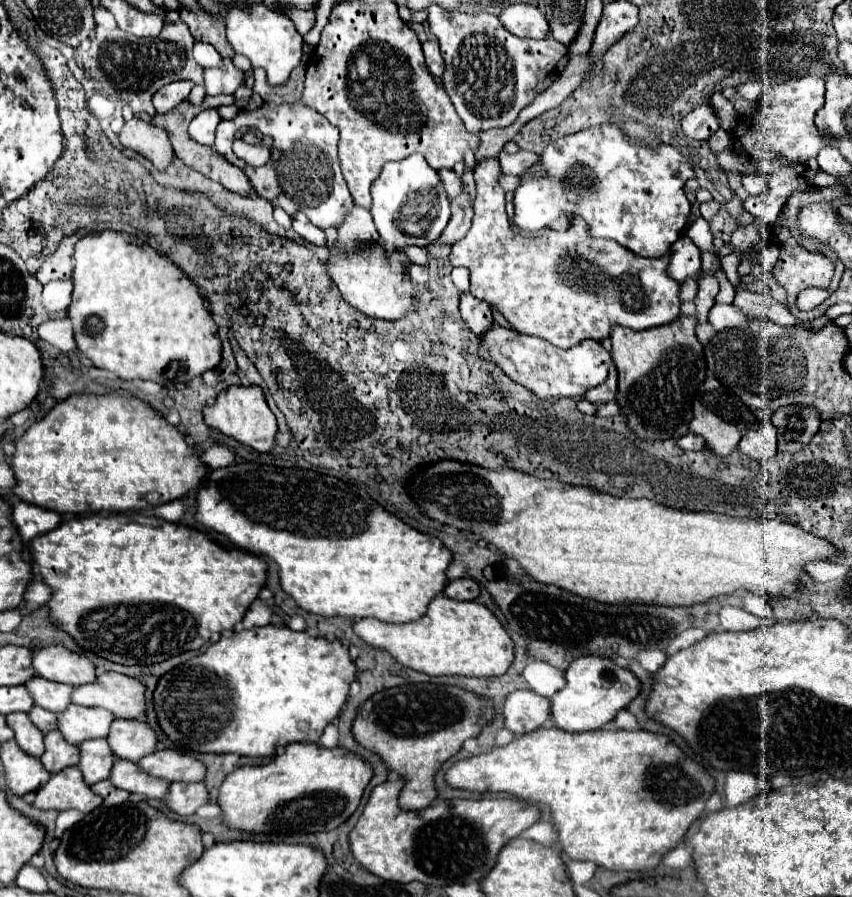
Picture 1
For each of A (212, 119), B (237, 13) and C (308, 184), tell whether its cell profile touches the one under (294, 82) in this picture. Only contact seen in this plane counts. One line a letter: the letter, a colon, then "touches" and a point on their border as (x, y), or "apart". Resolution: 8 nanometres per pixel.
A: apart
B: touches (278, 84)
C: touches (281, 102)

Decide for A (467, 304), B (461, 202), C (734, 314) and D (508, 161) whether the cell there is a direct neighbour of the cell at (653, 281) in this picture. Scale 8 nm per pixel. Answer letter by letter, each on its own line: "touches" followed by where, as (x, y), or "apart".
A: touches (479, 298)
B: touches (472, 208)
C: apart
D: touches (499, 165)

